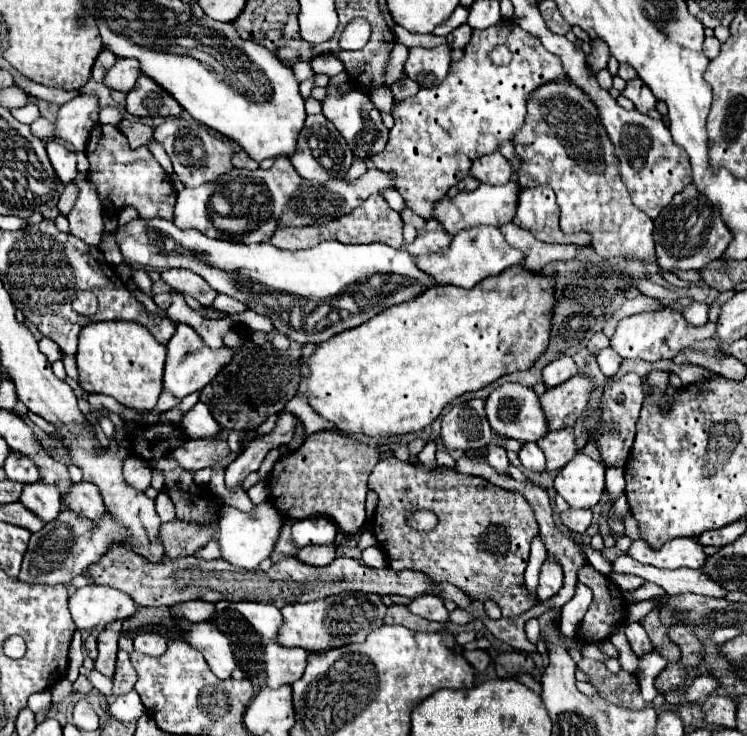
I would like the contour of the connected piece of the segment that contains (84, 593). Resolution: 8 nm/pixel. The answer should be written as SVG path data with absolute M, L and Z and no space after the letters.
M86 585L70 597L72 621L82 629L104 629L114 621L132 617L138 605L122 591L102 585Z

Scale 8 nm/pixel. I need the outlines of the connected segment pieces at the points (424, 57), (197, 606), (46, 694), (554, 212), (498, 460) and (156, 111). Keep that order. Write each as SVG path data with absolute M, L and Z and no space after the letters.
M444 43L436 49L412 47L404 65L404 75L420 87L434 87L444 81L450 67L450 47Z
M188 601L172 605L170 609L172 613L180 611L188 621L208 621L214 615L214 603L204 603L204 601Z
M44 689L44 691L40 691L40 693L34 693L34 695L28 699L28 707L30 707L34 713L38 713L38 711L50 707L50 697L52 697L52 691L50 691L50 689Z
M520 187L518 209L512 219L514 225L530 231L536 239L544 243L560 243L560 245L590 245L588 233L582 235L564 235L558 227L558 209L556 195L552 189L540 187Z
M494 435L494 439L492 439L492 443L488 445L490 447L490 453L488 453L488 465L498 473L498 475L508 475L508 467L510 467L510 463L508 463L508 457L506 457L506 451L500 447L500 445L496 445L496 439L500 439L500 437L496 437Z
M138 77L134 89L126 95L126 111L136 117L166 117L180 115L182 107L172 95L168 95L160 85L154 85L148 77Z

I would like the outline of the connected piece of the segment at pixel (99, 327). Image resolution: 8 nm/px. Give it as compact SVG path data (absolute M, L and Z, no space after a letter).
M92 321L80 331L76 367L82 391L114 397L124 407L154 409L164 381L166 347L146 327L132 321Z

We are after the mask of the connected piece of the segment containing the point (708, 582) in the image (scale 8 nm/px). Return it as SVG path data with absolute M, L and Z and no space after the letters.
M618 557L612 561L612 569L618 573L632 573L642 577L644 581L658 583L664 587L668 595L682 595L682 593L698 593L708 597L726 597L726 589L712 581L704 571L696 569L656 569L652 565L644 565L634 561L632 557Z

